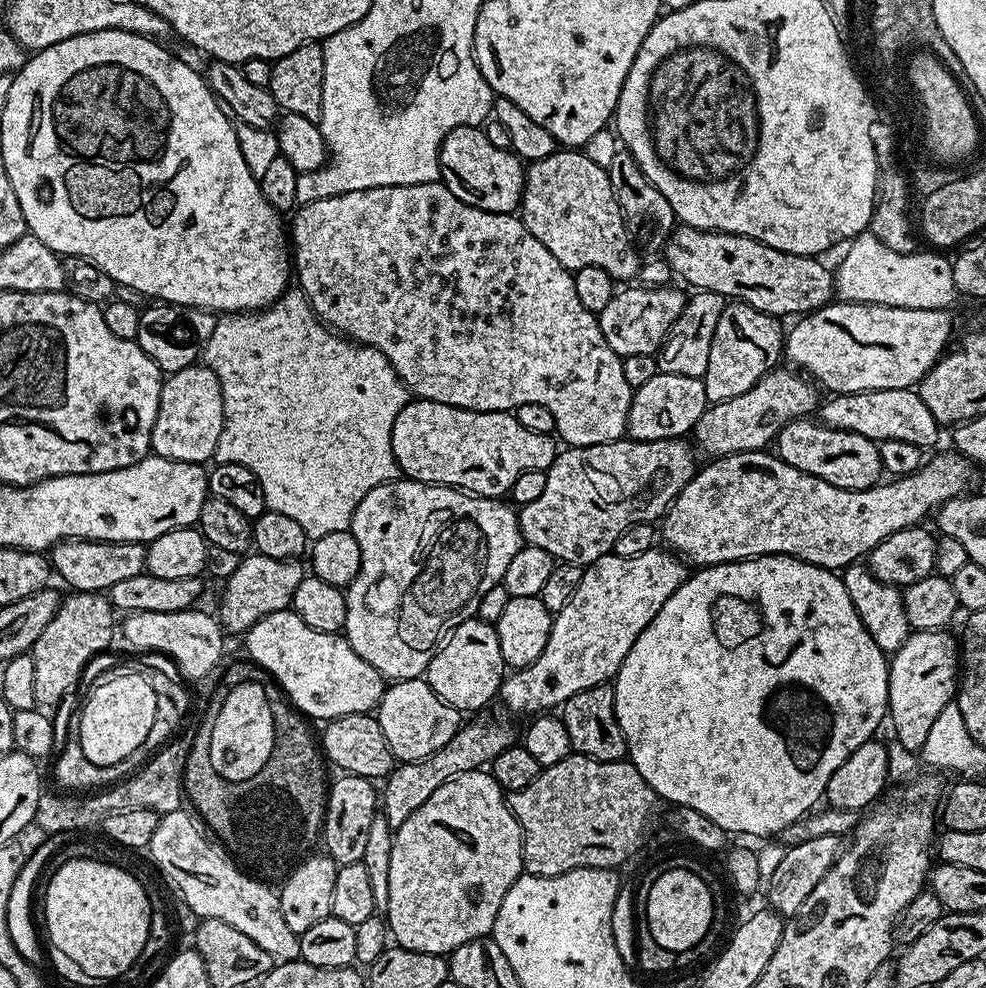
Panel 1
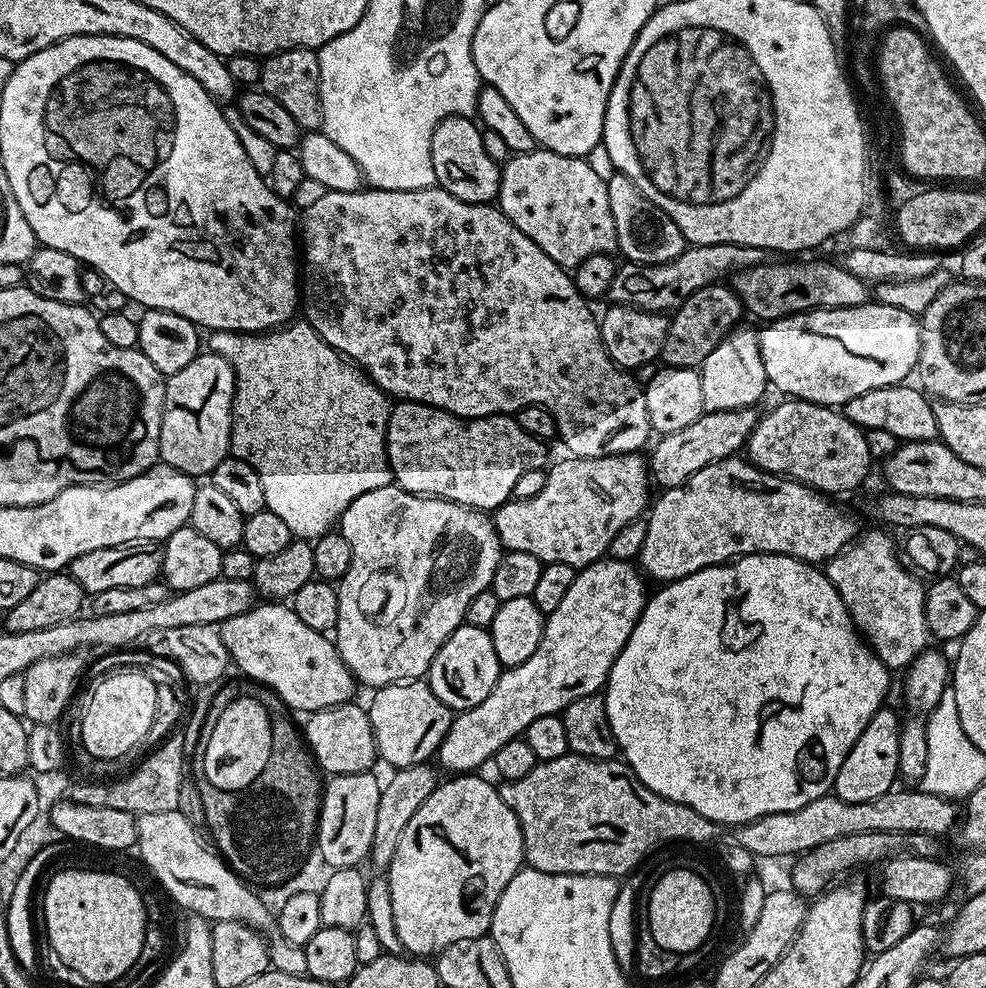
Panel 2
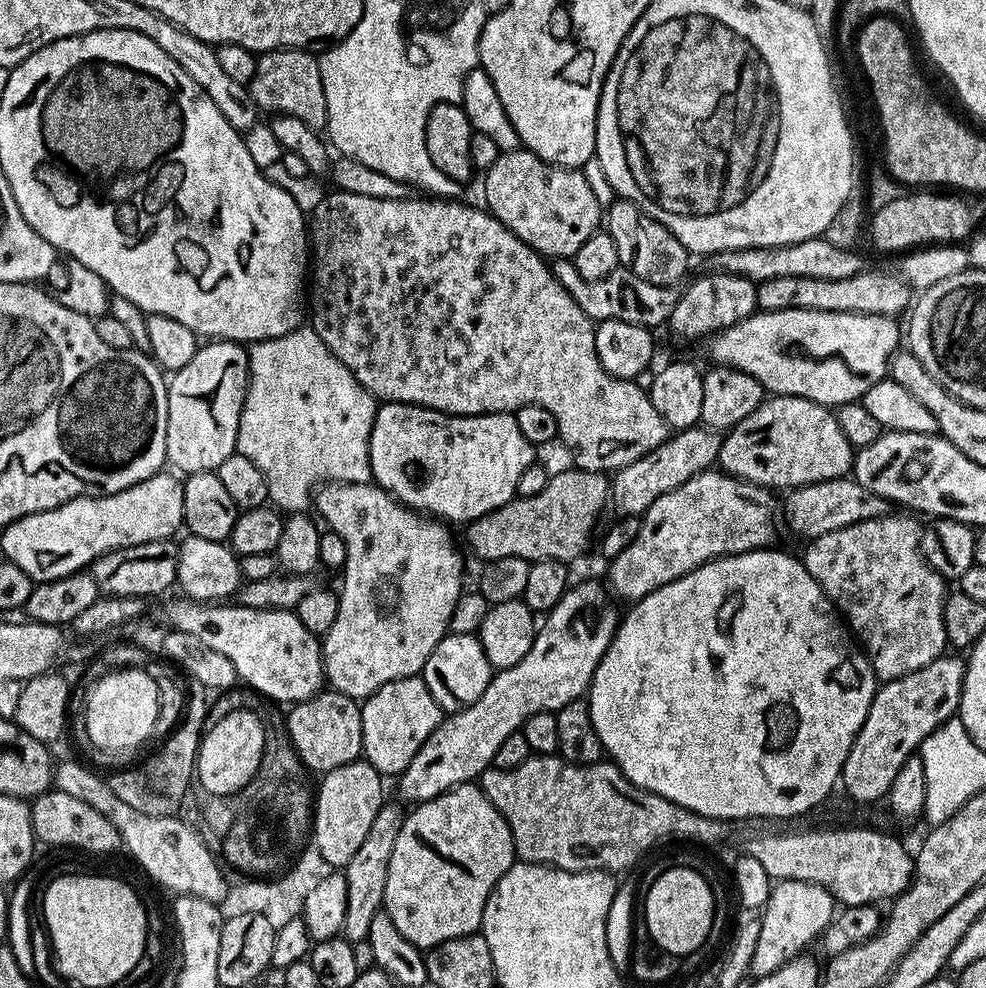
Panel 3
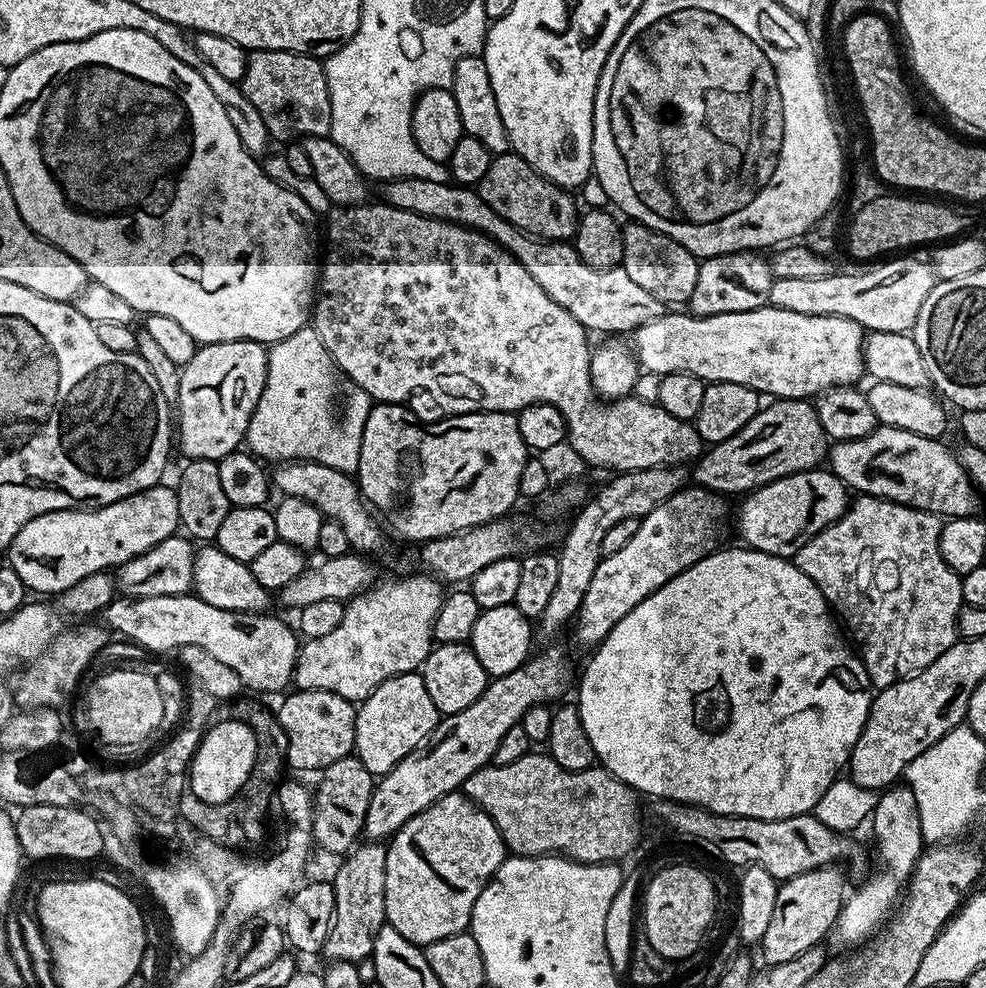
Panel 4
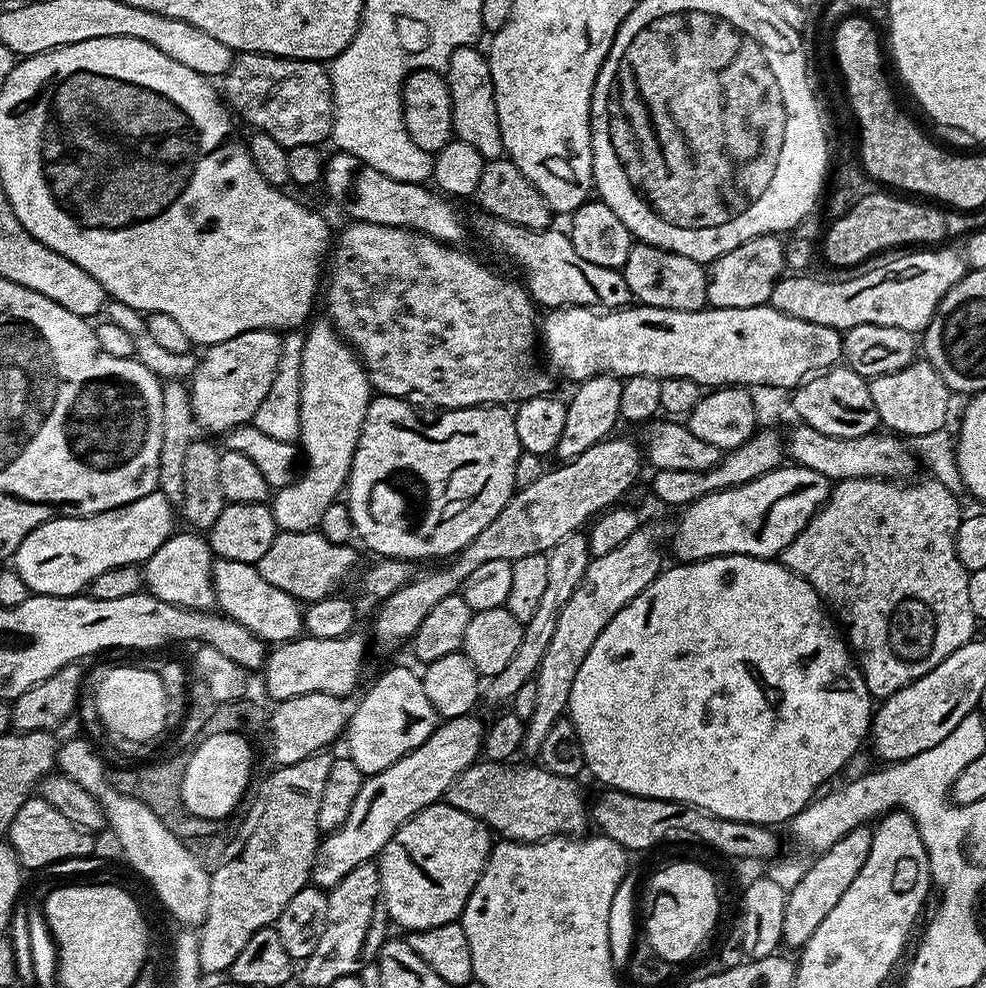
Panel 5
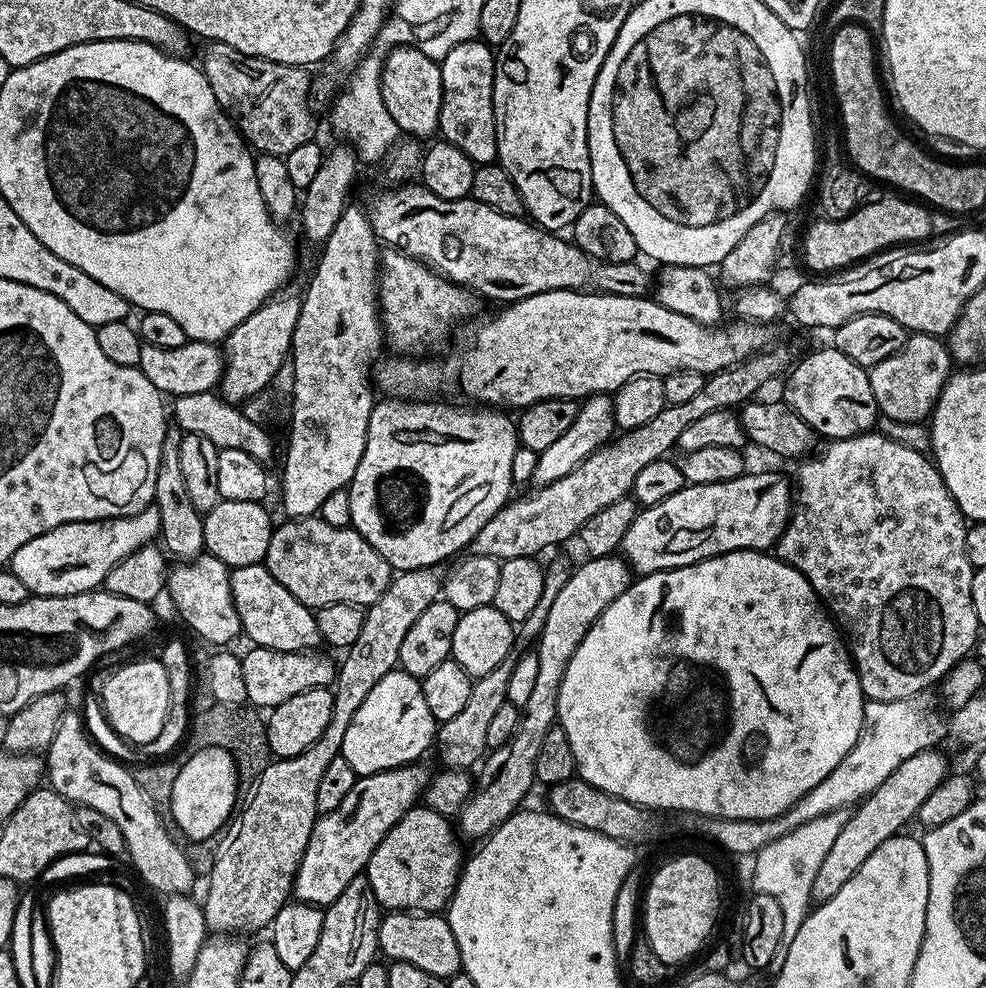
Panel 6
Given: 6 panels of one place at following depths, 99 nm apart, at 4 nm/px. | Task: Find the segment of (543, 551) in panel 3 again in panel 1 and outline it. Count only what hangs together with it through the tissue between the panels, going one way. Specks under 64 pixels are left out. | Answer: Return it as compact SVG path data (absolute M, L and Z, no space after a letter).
M621 438L614 442L599 444L598 446L565 447L557 455L556 459L552 461L549 468L546 469L548 477L546 478L546 486L542 489L542 495L535 502L523 505L519 509L520 534L523 543L538 546L542 550L546 550L546 554L550 554L555 560L565 564L587 566L593 564L598 558L609 555L612 552L614 542L618 542L618 534L622 534L627 528L635 524L652 524L659 521L664 513L667 512L668 507L674 502L674 498L678 498L680 491L692 481L692 477L698 471L698 463L696 464L696 456L692 453L691 447L693 448L693 445L684 438L677 438L675 440L634 440L631 438Z

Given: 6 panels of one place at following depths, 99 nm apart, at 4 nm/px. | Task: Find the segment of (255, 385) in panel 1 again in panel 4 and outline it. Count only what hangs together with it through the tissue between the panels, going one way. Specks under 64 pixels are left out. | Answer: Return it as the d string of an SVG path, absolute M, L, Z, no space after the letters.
M310 326L271 345L266 386L244 435L247 451L265 461L313 460L339 472L355 473L360 467L362 430L366 430L374 402L366 390L352 386L341 398L339 412L336 399L340 396L340 380L340 369Z

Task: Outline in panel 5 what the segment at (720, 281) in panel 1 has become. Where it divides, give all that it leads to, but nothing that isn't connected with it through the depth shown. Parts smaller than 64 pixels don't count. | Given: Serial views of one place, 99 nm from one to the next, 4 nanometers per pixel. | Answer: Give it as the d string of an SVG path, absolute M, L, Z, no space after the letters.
M908 250L905 256L900 256L897 260L888 260L885 264L880 264L877 268L872 268L869 272L864 272L861 276L852 276L849 280L815 280L812 274L785 274L774 286L770 306L782 314L790 314L790 318L802 318L802 322L814 322L818 326L830 326L837 330L847 330L854 326L863 324L873 324L874 326L898 326L898 330L906 330L913 334L923 333L931 322L933 314L936 313L937 306L942 302L942 298L954 285L964 277L966 271L966 261L959 251L956 252L936 252L940 250Z

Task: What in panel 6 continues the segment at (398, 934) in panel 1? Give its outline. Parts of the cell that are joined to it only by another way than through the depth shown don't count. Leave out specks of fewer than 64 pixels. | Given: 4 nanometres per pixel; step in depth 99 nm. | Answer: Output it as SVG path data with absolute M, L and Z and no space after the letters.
M423 806L410 809L382 838L378 850L368 860L366 875L381 909L435 913L447 909L460 880L459 842L449 817Z

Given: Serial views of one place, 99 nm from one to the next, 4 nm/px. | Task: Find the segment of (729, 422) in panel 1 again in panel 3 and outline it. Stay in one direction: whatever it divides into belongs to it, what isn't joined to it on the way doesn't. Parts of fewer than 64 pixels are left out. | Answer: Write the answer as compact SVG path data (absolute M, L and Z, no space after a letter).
M703 426L682 428L669 435L662 446L651 448L642 458L616 469L610 480L610 508L620 516L643 517L644 511L654 506L662 494L670 494L670 490L678 490L699 472L709 471L720 459L721 439L719 431Z

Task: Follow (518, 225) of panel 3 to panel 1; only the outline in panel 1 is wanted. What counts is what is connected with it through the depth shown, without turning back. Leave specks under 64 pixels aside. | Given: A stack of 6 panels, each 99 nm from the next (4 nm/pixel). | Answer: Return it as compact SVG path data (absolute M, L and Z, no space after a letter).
M554 150L546 158L531 161L524 174L524 193L520 196L518 215L521 222L558 258L563 268L575 270L586 266L598 266L598 270L606 270L612 279L623 282L639 277L642 263L641 253L632 243L632 235L624 221L622 210L616 201L614 190L610 186L608 169L603 163L591 160L584 150Z

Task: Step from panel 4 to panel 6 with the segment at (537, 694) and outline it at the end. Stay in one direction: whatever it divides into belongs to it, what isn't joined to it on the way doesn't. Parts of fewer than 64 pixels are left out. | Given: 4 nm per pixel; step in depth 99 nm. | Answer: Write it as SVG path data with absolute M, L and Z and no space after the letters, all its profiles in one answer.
M423 763L405 764L403 768L391 768L378 774L361 776L354 782L354 790L342 798L342 806L336 812L325 812L317 815L316 825L310 834L310 842L306 846L306 854L302 854L302 862L296 871L292 883L292 896L301 904L327 906L350 886L354 877L367 869L368 860L378 850L382 838L396 825L410 809L417 807L422 793L428 787L430 772L423 768Z

